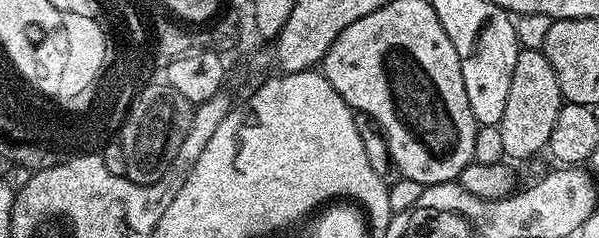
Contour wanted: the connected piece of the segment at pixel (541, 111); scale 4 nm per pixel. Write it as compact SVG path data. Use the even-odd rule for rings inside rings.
M521 47L518 62L514 66L514 78L510 78L510 94L506 98L506 111L498 127L502 130L502 150L509 161L528 160L547 149L550 134L554 134L554 122L558 122L558 110L565 103L558 86L558 74L550 66L550 58L541 49Z

